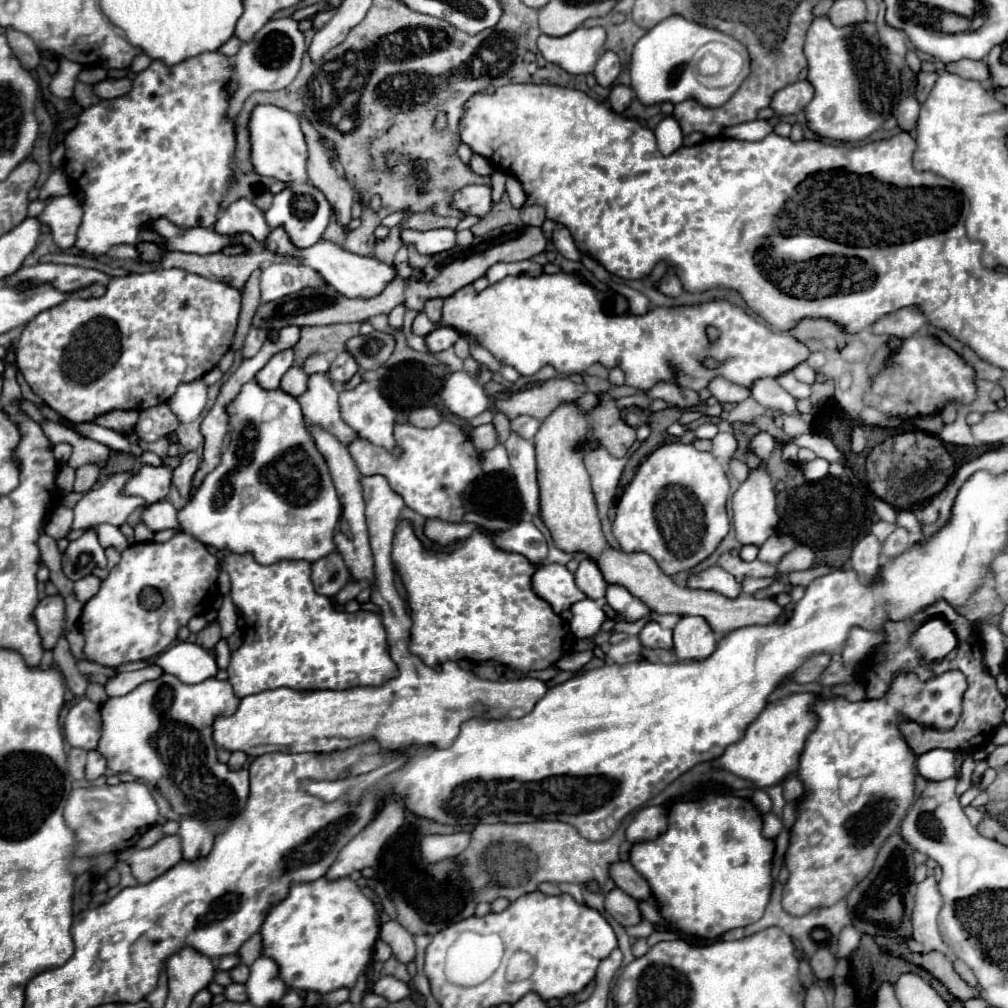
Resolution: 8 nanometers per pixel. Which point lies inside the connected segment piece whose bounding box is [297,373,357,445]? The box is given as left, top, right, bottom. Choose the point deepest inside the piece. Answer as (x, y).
(320, 403)

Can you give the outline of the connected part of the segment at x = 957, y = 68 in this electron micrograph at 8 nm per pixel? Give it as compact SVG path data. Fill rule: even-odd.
M961 59L955 63L947 63L945 69L949 73L955 73L963 79L975 79L975 81L987 81L987 65L983 61L973 61L973 59Z

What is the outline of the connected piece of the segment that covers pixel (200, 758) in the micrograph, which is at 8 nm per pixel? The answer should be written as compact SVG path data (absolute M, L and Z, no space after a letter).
M163 673L159 679L145 681L123 697L109 697L105 705L101 705L99 713L103 721L103 731L97 751L107 759L107 767L115 773L131 773L157 787L179 815L201 817L203 821L233 819L239 813L239 803L247 801L247 769L231 771L227 765L217 761L217 747L211 739L211 723L219 715L231 715L237 705L239 699L233 695L233 687L229 685L229 681L219 681L211 677L197 685L187 685L181 683L177 677Z

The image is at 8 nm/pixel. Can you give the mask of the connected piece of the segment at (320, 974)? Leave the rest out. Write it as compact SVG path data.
M321 877L309 883L291 883L287 897L267 909L259 933L263 939L263 957L269 957L277 963L279 977L289 989L315 991L325 995L341 987L355 987L359 973L363 973L363 969L373 957L373 945L379 937L379 915L375 911L375 905L349 877Z

